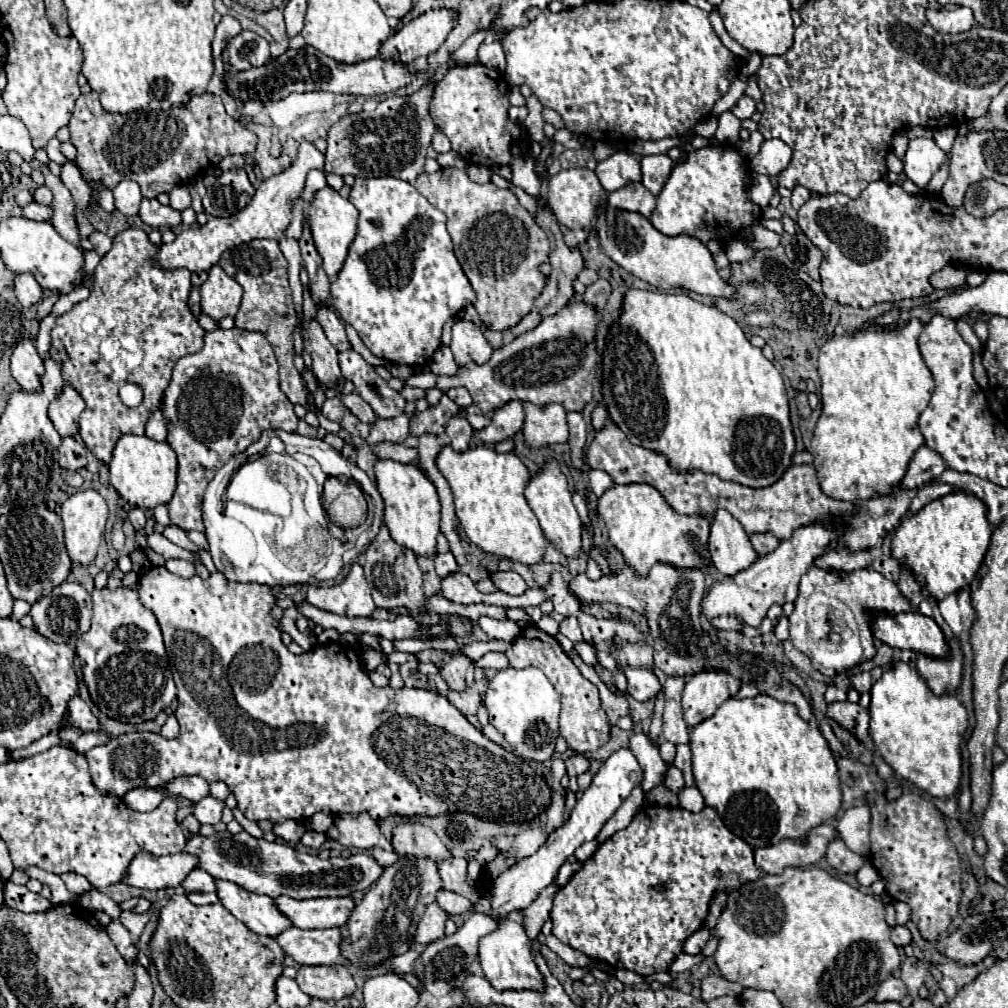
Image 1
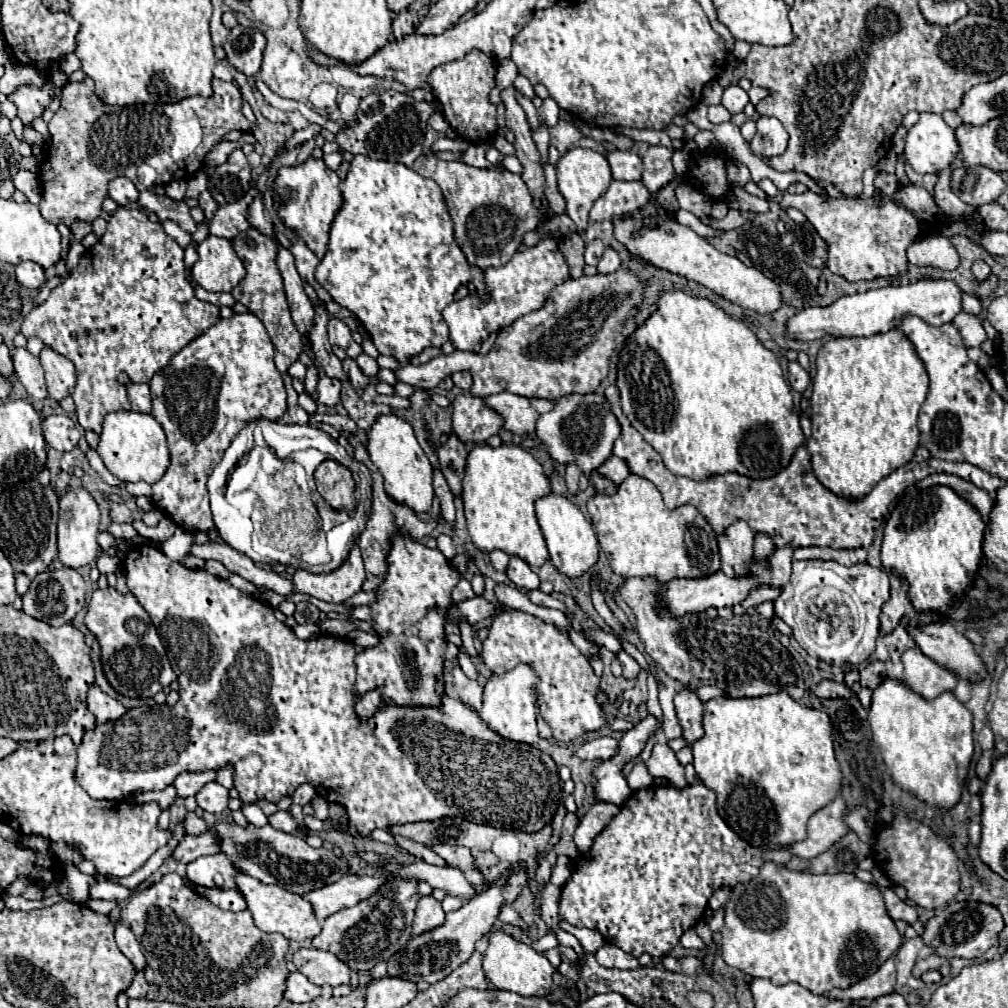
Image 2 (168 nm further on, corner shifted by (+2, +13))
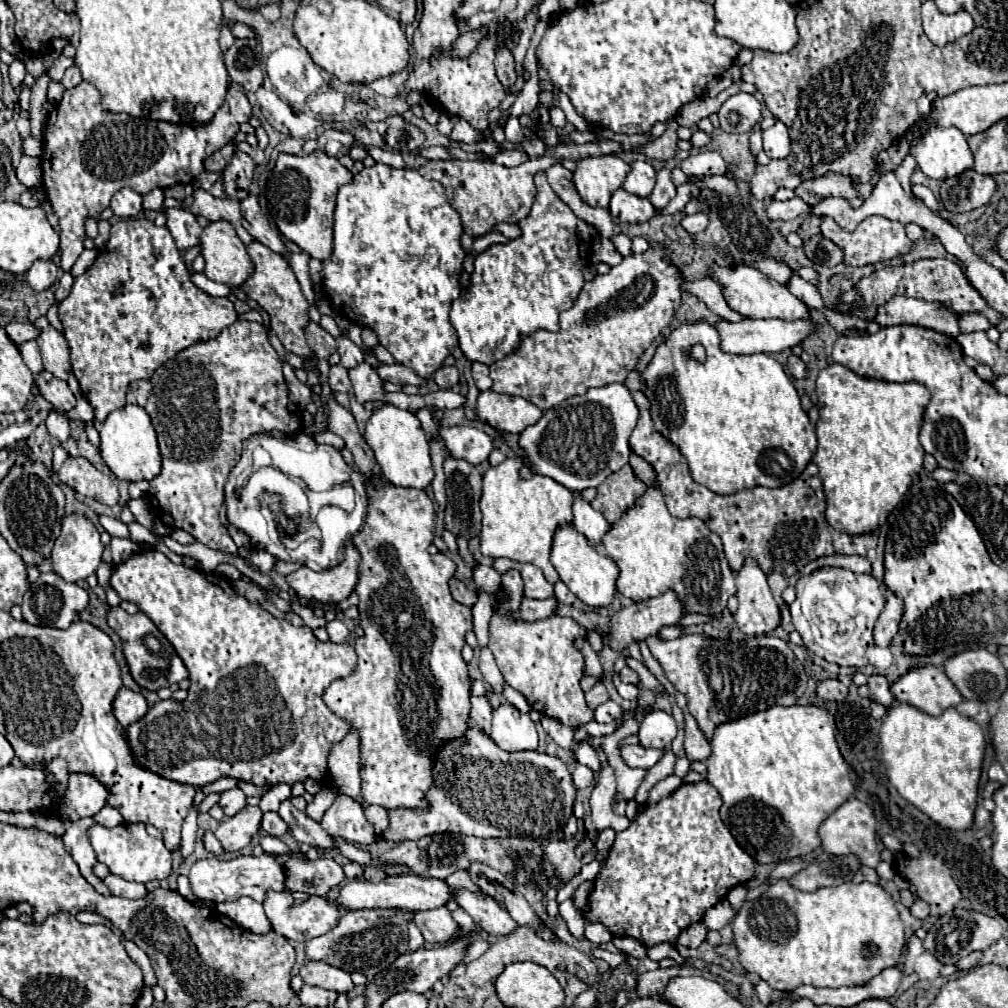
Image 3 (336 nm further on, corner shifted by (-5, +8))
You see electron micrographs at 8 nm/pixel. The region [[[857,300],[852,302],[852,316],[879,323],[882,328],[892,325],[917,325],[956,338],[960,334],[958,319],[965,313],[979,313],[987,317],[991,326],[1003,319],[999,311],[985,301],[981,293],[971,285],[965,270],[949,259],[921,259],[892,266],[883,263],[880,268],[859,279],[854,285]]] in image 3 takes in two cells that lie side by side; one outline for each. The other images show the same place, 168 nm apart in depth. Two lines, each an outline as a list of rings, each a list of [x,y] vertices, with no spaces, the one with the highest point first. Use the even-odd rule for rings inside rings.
[[[921,259],[892,266],[889,263],[883,263],[880,268],[859,279],[854,285],[857,294],[857,300],[852,302],[853,308],[850,310],[852,316],[862,317],[863,319],[874,321],[877,316],[877,309],[885,305],[892,297],[902,296],[919,299],[920,301],[936,302],[945,305],[958,316],[965,313],[979,313],[987,317],[991,326],[998,325],[1003,319],[999,311],[985,301],[981,293],[971,285],[965,270],[955,261],[949,259]]]
[[[895,296],[878,307],[873,322],[879,323],[882,328],[892,325],[917,325],[956,338],[960,334],[958,319],[958,315],[941,303]]]

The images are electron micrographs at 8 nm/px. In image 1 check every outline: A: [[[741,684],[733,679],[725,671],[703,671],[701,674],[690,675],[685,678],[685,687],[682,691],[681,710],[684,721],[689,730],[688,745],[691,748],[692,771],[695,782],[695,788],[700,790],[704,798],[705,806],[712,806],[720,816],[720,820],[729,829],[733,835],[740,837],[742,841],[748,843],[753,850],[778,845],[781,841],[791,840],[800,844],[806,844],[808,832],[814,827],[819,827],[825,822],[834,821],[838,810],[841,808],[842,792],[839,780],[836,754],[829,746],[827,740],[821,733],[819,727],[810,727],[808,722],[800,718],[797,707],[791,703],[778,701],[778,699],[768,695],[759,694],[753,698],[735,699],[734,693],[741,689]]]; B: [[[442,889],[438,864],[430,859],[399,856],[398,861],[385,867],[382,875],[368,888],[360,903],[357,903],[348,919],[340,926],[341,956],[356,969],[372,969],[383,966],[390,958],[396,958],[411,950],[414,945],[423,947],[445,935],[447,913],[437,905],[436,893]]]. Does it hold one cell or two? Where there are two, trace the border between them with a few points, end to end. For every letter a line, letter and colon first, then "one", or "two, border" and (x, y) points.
A: two, border (731, 698), (729, 697), (709, 717), (698, 722), (689, 730)
B: two, border (434, 903), (432, 902), (421, 914), (413, 937), (414, 944)

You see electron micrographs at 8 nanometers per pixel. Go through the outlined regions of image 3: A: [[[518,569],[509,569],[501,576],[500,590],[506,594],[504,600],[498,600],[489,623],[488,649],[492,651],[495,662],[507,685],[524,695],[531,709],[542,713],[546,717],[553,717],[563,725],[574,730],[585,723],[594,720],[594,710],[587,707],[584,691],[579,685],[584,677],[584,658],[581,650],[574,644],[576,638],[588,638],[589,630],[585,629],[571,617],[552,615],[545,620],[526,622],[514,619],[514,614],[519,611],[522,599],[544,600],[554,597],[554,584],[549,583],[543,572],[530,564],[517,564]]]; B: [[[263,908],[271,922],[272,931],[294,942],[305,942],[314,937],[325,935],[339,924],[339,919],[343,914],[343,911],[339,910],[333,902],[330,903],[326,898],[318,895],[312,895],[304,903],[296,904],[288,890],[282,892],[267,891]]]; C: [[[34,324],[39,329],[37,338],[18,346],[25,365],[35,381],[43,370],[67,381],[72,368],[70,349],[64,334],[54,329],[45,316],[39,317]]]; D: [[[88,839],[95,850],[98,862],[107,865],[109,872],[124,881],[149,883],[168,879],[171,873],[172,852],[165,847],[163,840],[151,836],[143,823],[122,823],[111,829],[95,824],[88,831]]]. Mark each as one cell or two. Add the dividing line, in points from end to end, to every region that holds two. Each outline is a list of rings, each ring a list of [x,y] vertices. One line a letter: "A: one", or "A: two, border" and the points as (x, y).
A: two, border (517, 570), (520, 572), (523, 581), (524, 597)
B: one
C: two, border (33, 340), (38, 346), (44, 369)
D: one

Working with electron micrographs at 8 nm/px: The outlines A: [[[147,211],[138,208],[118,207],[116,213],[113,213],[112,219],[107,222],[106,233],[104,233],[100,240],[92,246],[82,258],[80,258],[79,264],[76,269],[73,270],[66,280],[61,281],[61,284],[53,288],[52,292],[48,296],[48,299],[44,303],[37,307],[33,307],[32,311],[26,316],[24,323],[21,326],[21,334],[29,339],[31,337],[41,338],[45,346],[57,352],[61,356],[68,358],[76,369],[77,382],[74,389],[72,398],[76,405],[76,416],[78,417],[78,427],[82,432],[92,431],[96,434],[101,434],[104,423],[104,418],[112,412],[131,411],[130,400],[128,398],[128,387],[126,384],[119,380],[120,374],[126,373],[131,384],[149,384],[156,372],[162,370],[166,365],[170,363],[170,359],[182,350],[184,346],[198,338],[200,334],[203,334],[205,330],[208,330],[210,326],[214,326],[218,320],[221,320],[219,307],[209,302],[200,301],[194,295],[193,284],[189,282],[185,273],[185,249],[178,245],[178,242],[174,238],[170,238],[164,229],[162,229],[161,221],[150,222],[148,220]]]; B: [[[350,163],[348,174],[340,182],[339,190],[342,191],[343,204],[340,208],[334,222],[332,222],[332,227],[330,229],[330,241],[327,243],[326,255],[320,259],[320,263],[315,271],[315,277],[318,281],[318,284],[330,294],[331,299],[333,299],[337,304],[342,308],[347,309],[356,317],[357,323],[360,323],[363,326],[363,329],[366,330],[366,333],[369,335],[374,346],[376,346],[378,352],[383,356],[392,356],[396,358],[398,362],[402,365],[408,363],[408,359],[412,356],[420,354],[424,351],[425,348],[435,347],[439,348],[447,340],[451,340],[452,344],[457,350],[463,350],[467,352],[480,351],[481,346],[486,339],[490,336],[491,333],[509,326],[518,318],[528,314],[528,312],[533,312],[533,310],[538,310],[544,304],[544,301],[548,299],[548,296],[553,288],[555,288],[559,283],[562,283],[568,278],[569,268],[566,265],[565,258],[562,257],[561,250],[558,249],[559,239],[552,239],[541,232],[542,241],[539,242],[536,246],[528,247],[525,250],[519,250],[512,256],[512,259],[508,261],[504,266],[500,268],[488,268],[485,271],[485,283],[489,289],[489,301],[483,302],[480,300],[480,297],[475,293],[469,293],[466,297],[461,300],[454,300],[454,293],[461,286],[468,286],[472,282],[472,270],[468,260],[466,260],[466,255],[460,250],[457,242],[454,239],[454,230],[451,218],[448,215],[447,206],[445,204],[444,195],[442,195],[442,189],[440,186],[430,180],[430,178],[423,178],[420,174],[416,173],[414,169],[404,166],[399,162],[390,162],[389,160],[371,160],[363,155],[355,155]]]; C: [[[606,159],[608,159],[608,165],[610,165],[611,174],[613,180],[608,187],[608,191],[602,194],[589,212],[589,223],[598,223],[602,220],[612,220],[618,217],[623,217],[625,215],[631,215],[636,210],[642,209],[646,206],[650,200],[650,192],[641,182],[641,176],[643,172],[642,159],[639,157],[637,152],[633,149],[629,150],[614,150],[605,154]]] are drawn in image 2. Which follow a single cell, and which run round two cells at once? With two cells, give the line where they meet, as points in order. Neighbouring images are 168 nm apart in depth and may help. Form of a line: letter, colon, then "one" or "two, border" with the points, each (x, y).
A: one
B: two, border (454, 301), (441, 312), (443, 321), (448, 328), (449, 339)
C: two, border (613, 179), (636, 179), (640, 181)

